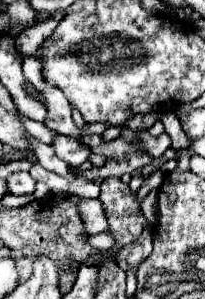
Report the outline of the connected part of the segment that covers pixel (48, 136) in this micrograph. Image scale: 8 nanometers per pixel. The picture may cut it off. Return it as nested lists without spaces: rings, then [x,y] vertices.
[[[24,118],[24,124],[26,124],[26,128],[30,128],[30,134],[36,136],[40,142],[44,142],[44,144],[52,144],[54,134],[52,134],[44,124],[34,122],[34,120],[30,120],[30,118]]]

